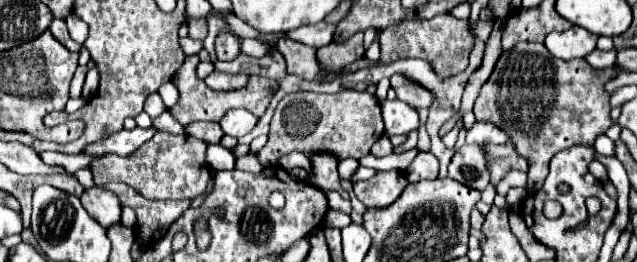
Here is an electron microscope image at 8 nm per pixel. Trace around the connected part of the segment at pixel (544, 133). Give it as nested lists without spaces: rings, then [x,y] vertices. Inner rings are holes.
[[[521,42],[509,52],[503,52],[493,74],[489,80],[481,86],[481,92],[475,100],[473,114],[479,122],[503,126],[507,134],[511,134],[511,142],[517,150],[517,154],[523,154],[529,164],[529,180],[527,180],[527,194],[533,194],[539,190],[547,178],[549,162],[551,158],[565,148],[571,148],[575,144],[593,144],[597,136],[605,134],[615,122],[609,116],[609,94],[605,90],[605,84],[619,76],[621,70],[603,68],[595,70],[587,64],[587,60],[559,60],[555,58],[543,44],[537,42]]]

